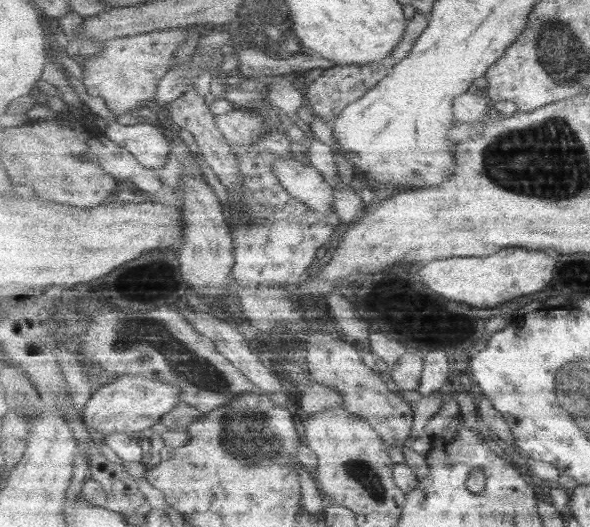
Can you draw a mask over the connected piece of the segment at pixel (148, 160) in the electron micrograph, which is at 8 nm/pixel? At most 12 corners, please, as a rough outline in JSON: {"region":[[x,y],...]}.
{"region":[[80,90],[105,135],[144,167],[163,168],[172,149],[162,127],[121,124],[105,100]]}

